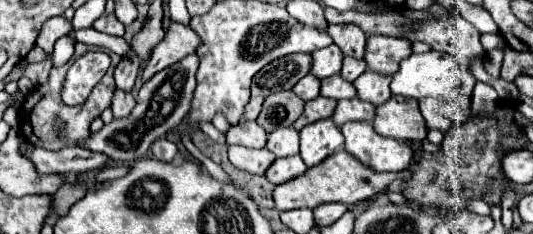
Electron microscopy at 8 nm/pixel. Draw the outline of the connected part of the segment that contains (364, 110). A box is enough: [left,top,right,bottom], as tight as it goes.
[331,97,375,127]

